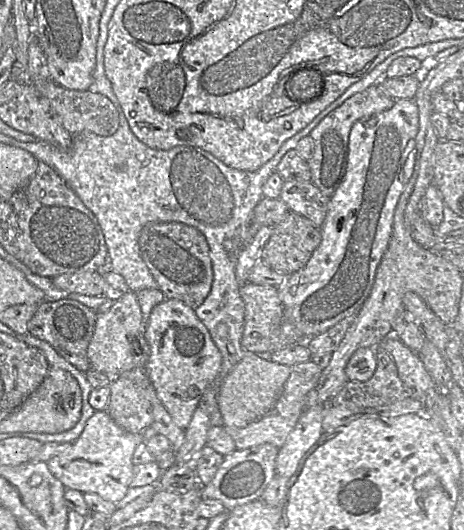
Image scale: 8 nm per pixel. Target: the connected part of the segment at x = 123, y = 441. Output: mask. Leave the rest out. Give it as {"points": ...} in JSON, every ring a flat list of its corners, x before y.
{"points":[[95,411,71,448,50,459,47,466,65,488,95,493,118,503,126,495,133,474,132,457,136,447,145,442,143,433,130,433,117,425,106,411]]}

